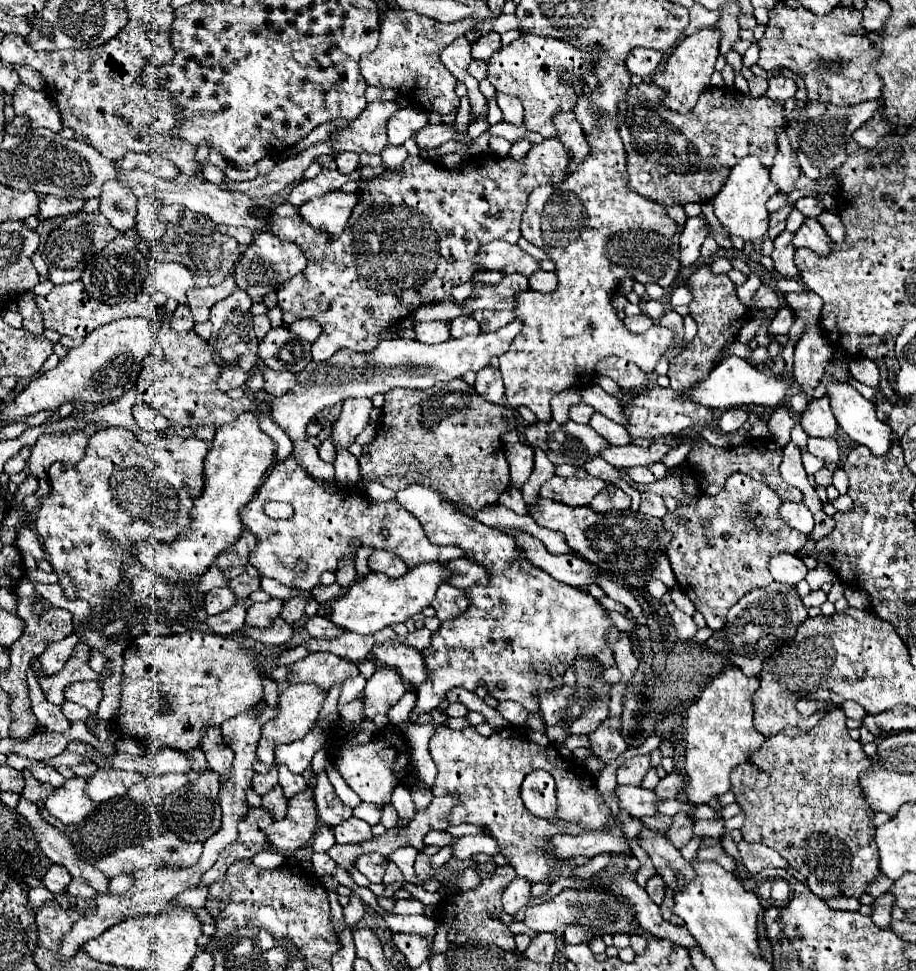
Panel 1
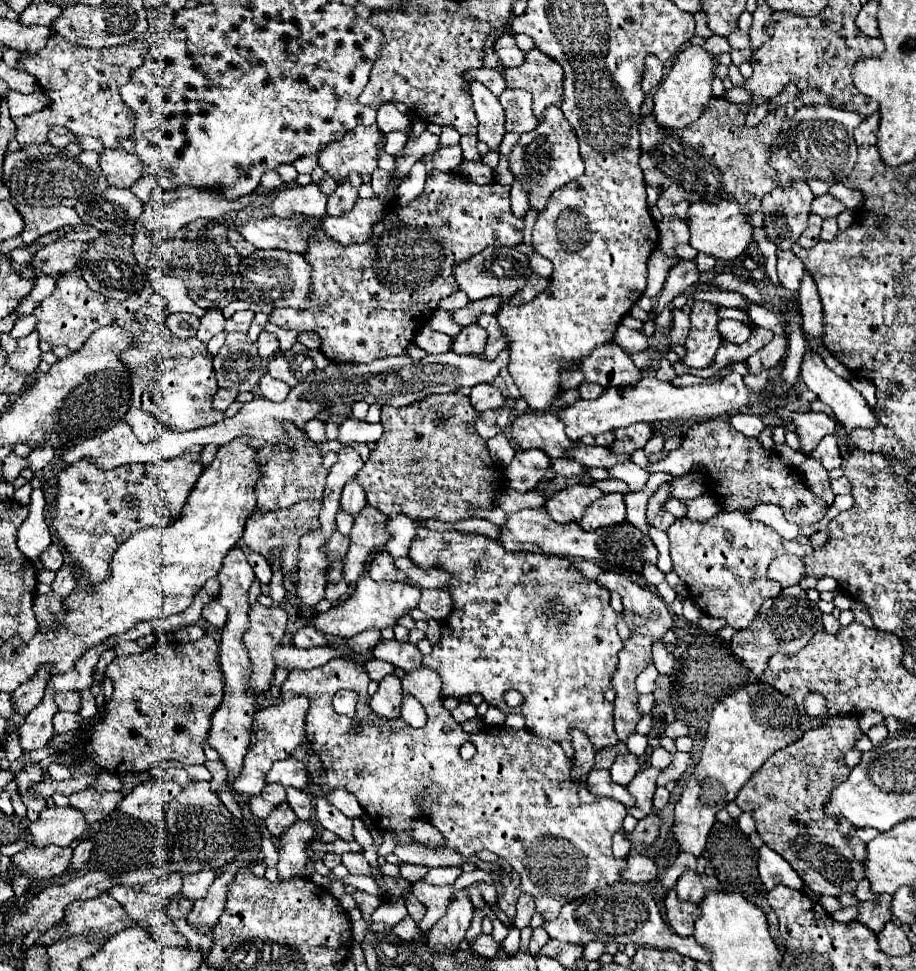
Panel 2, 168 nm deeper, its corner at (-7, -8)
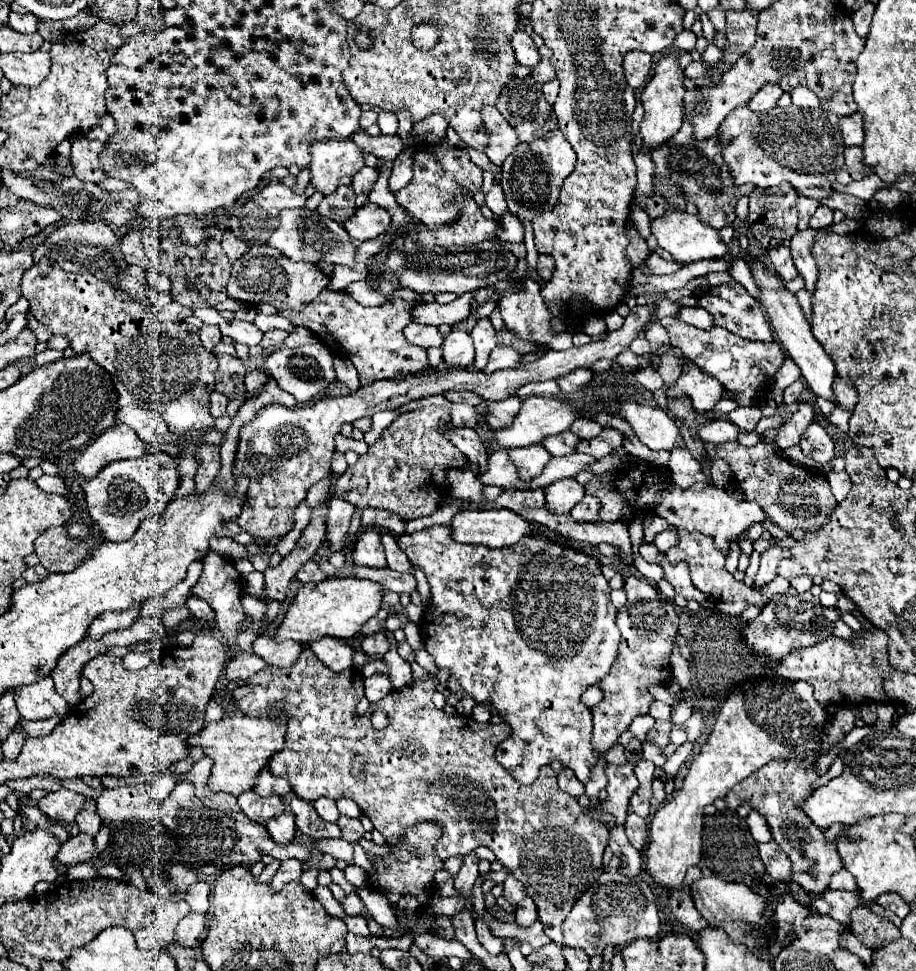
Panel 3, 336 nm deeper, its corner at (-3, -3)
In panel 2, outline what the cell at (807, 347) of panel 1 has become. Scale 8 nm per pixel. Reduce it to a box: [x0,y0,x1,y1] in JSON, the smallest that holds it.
[800,271,822,341]

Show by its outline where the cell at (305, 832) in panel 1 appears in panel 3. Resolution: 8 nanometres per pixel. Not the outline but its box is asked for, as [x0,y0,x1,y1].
[270,860,302,892]

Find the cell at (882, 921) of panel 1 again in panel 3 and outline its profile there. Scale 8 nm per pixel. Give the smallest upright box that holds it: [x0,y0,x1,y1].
[824,890,862,926]

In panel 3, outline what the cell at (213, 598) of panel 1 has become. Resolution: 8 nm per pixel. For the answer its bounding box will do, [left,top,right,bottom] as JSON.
[186,596,214,620]

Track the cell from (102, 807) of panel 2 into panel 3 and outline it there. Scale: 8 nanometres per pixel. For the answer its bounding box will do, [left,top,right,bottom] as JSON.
[38,790,86,824]

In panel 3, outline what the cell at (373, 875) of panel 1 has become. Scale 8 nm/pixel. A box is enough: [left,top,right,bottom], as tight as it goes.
[316,838,354,864]

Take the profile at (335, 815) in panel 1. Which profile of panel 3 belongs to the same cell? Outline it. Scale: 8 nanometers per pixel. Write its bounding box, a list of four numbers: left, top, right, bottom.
[338,816,364,844]

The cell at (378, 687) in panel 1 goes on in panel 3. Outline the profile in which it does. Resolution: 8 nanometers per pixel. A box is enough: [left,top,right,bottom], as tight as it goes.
[364,674,392,702]

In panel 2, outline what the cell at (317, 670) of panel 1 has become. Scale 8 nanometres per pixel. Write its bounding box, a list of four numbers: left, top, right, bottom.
[280,657,626,921]

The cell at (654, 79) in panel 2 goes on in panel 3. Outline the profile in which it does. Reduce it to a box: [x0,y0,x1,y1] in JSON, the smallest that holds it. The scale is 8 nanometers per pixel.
[624,50,652,90]

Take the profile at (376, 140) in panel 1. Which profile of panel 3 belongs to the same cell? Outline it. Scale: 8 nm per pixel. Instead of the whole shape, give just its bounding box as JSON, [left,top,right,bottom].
[310,138,364,194]

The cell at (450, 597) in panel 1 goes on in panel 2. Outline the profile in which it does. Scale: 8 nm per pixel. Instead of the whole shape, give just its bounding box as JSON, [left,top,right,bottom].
[416,585,452,621]

